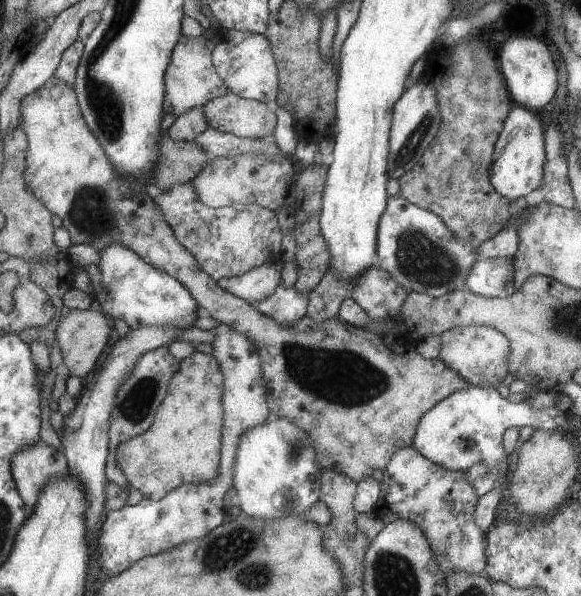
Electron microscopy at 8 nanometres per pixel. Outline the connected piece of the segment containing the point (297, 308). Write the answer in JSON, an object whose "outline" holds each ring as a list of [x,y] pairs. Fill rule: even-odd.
{"outline":[[[277,284],[277,287],[263,300],[249,302],[253,310],[259,314],[271,318],[279,326],[293,326],[297,321],[306,315],[309,304],[307,292],[297,292],[295,286],[285,287]]]}

